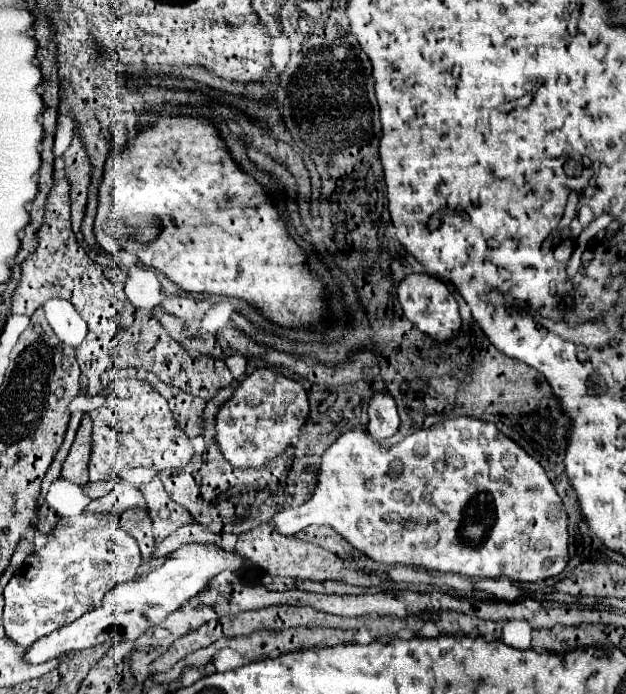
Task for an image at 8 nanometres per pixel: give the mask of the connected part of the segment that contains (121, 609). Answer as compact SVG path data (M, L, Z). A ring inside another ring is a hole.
M188 543L176 549L174 553L166 557L156 557L152 561L142 563L138 567L138 573L134 579L112 587L102 607L92 609L90 613L82 615L70 625L64 625L62 629L38 639L30 649L26 651L26 659L30 663L42 663L48 659L54 659L62 653L70 653L76 649L94 647L98 643L110 641L112 635L118 631L120 641L136 639L152 625L164 621L172 611L180 609L188 599L198 595L208 587L208 583L222 571L238 571L246 563L246 557L240 553L228 551L224 547L218 547L214 543Z

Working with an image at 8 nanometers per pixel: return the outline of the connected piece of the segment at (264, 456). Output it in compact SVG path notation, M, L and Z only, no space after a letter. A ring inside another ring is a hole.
M260 368L248 375L234 389L234 395L218 409L214 439L220 453L232 467L262 469L268 461L286 453L300 441L302 427L308 423L308 415L308 393L296 379L271 368Z

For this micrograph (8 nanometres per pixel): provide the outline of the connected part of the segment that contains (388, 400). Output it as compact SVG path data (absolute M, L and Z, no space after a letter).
M382 389L376 391L368 403L368 433L374 439L384 439L390 437L398 431L400 419L398 419L398 411L396 411L396 403L394 397Z

